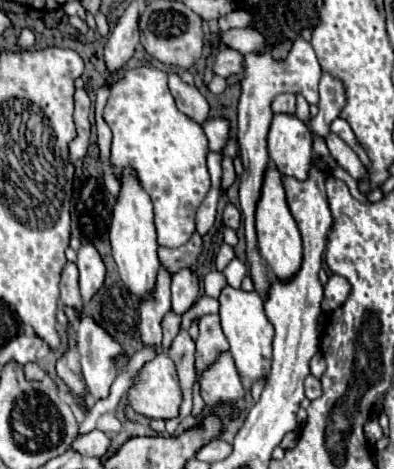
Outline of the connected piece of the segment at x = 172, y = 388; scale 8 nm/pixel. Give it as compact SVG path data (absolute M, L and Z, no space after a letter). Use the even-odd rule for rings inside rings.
M158 354L154 362L144 364L132 378L128 406L146 418L168 420L178 414L182 400L176 368L166 354ZM136 380L140 380L140 384L136 384Z

